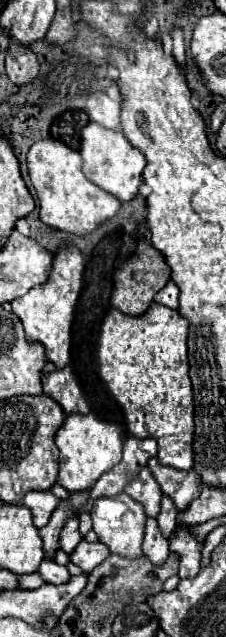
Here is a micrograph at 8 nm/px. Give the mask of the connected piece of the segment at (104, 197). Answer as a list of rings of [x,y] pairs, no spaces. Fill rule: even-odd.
[[[38,140],[28,152],[28,174],[32,186],[36,188],[38,202],[40,202],[40,220],[52,228],[68,230],[74,234],[88,234],[98,228],[104,220],[112,218],[118,208],[120,200],[110,192],[98,188],[90,182],[82,172],[82,156],[78,150],[72,150],[60,140]]]

